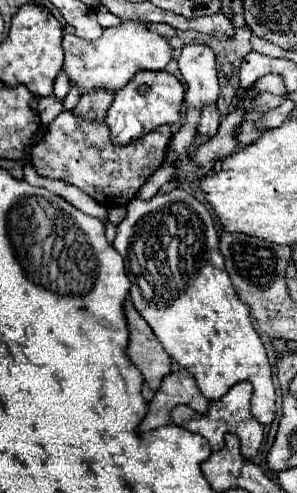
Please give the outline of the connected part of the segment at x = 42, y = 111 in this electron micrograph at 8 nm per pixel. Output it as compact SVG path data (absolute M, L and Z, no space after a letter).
M48 96L48 98L40 98L38 100L38 116L40 116L40 128L38 132L34 134L34 142L36 144L40 140L40 136L48 130L48 124L56 118L56 114L62 112L62 102L58 102L54 96Z

